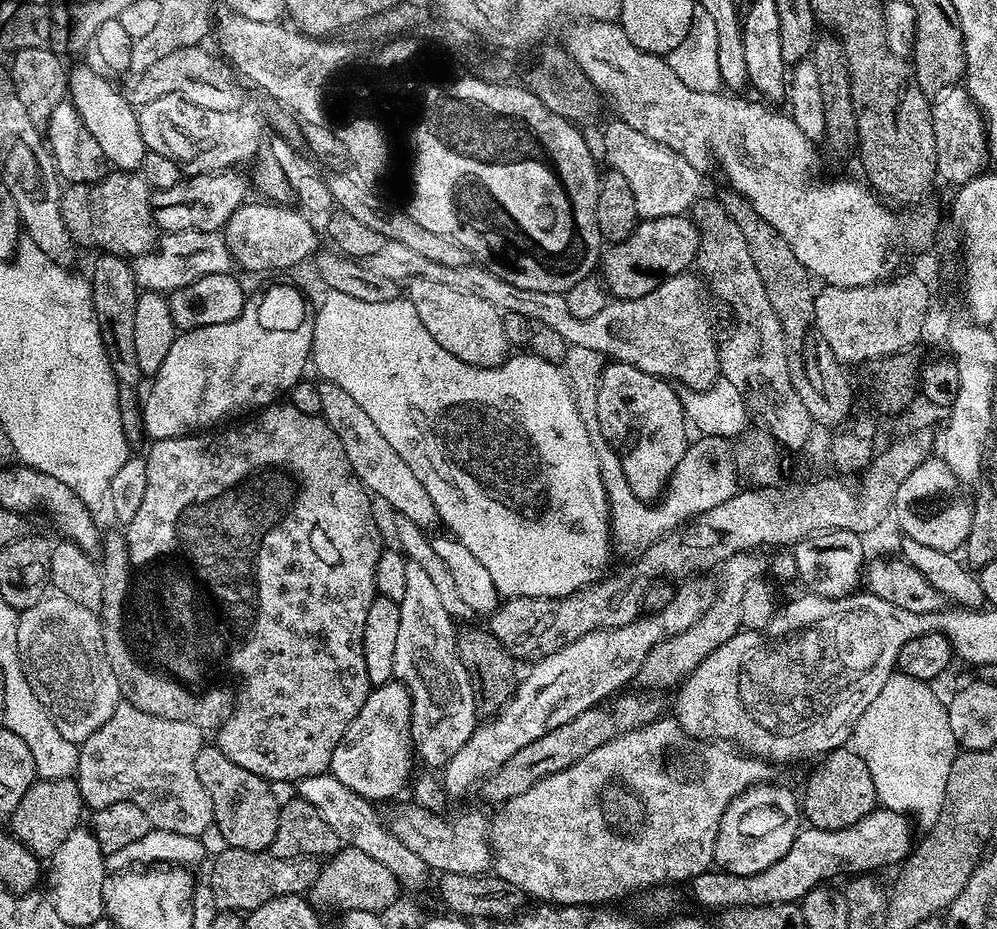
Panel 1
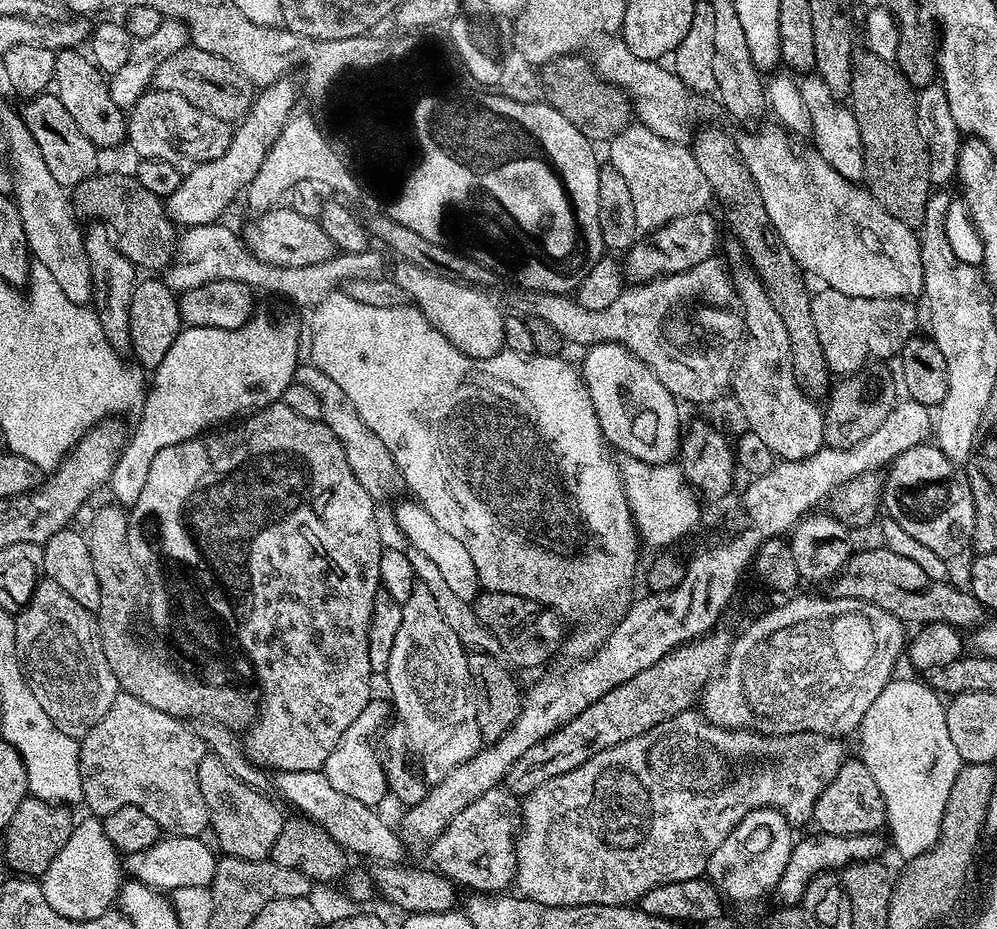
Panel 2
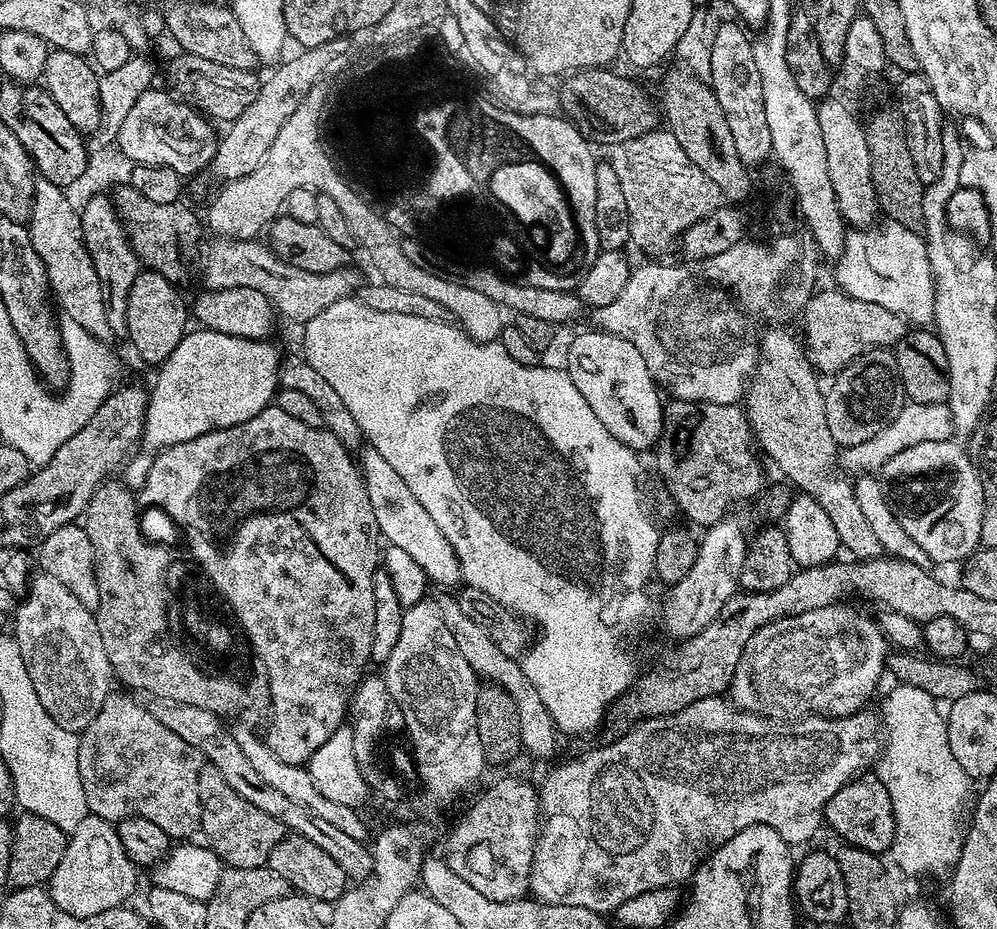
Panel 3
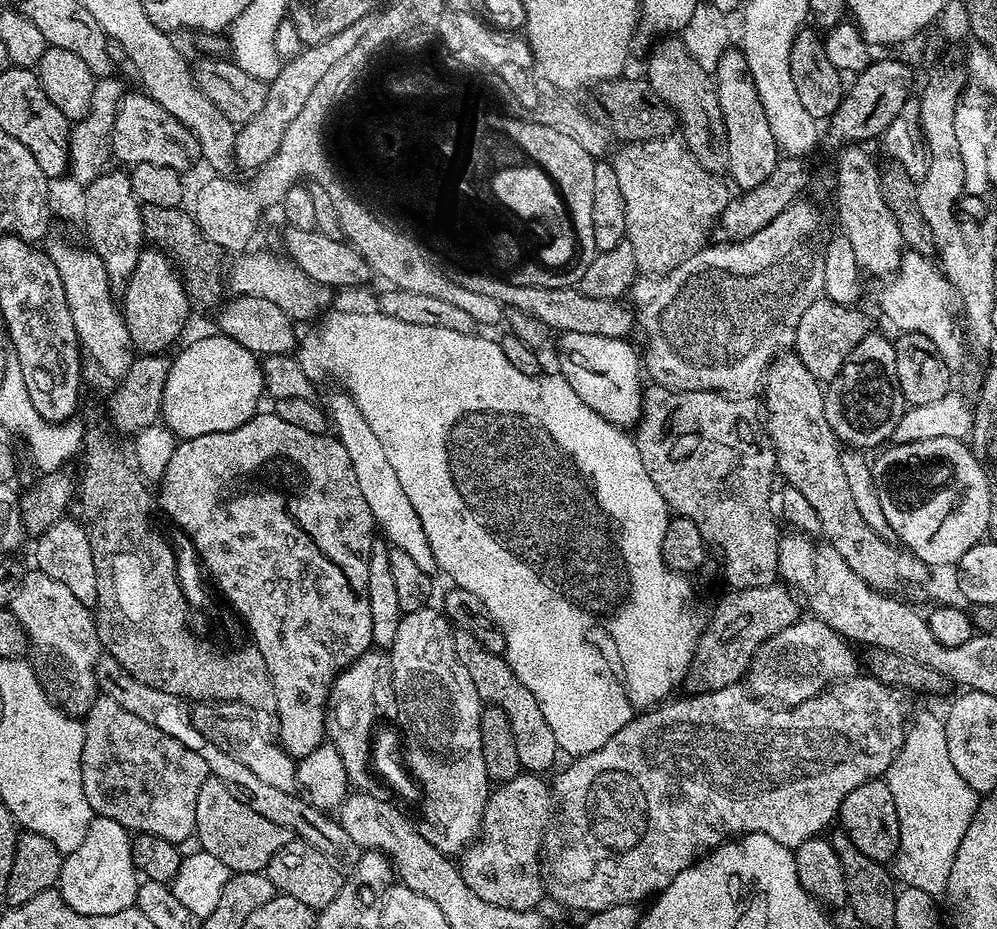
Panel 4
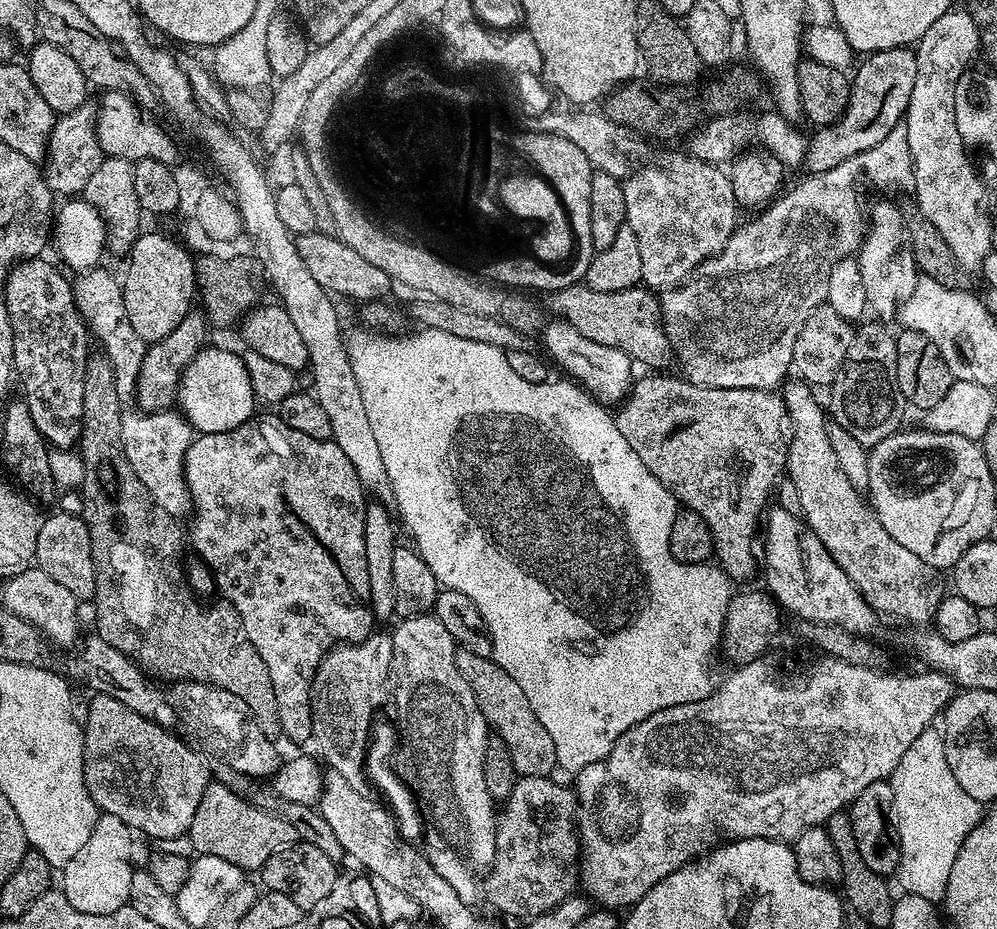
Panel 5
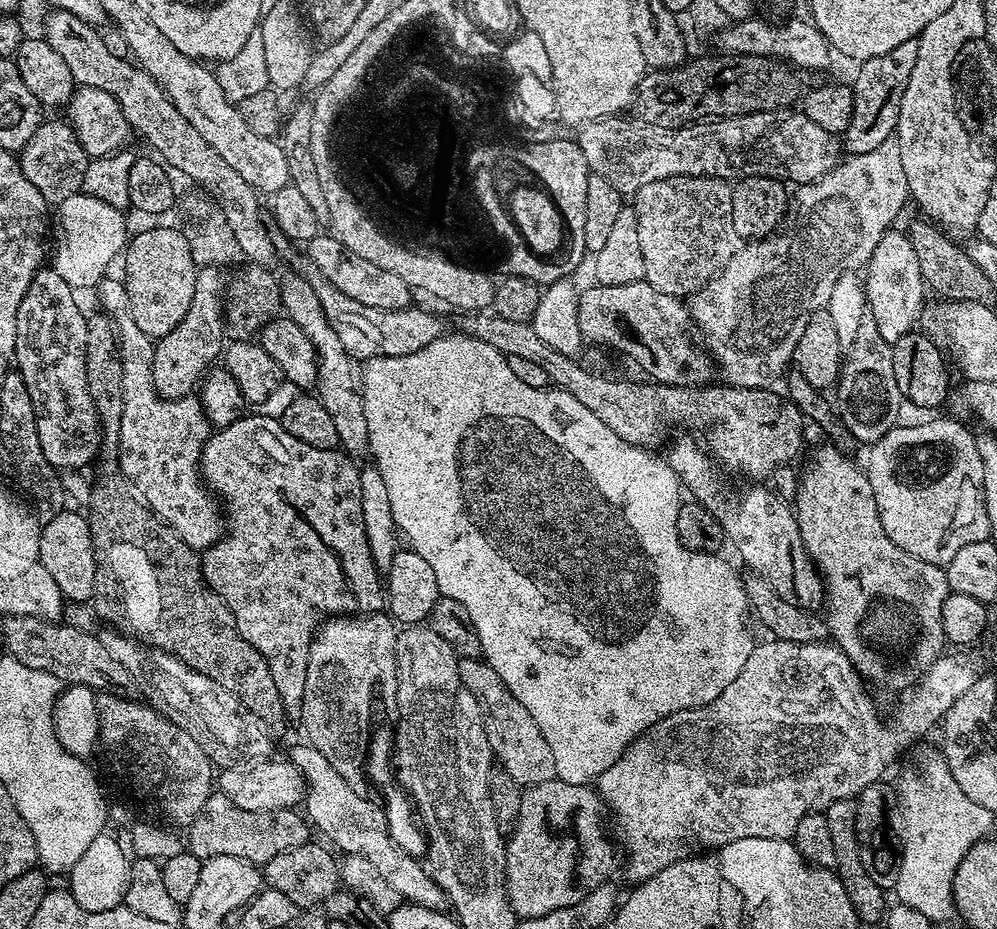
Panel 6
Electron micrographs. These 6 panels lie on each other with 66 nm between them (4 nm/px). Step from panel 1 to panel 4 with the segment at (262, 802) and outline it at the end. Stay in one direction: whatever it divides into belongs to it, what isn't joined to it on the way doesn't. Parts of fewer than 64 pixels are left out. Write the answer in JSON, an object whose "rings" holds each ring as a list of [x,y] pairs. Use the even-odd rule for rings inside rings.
{"rings":[[[208,775],[206,782],[202,782],[202,790],[198,790],[198,802],[194,806],[196,831],[203,852],[214,854],[222,866],[228,868],[229,873],[264,872],[270,858],[282,850],[282,846],[290,843],[294,837],[286,826],[274,826],[262,814],[250,810],[246,802],[236,797],[217,776]]]}

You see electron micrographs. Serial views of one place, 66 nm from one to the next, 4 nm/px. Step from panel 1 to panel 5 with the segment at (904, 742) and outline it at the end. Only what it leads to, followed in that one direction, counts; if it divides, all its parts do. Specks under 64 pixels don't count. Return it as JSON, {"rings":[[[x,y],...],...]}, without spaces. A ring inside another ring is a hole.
{"rings":[[[935,727],[914,738],[914,746],[902,754],[902,762],[893,770],[890,783],[894,790],[892,812],[896,816],[896,837],[900,843],[900,864],[895,879],[900,880],[900,888],[905,893],[933,902],[943,901],[950,866],[954,866],[966,834],[980,821],[981,801],[970,798],[958,786],[958,778],[954,778],[950,762],[946,762],[943,735]]]}

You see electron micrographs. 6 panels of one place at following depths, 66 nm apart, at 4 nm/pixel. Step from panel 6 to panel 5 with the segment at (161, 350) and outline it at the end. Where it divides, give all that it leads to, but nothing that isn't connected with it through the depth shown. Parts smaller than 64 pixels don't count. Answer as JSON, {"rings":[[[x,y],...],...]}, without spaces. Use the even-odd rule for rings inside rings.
{"rings":[[[193,310],[186,314],[186,318],[182,318],[182,322],[178,322],[178,326],[174,326],[174,330],[170,330],[170,334],[166,334],[166,338],[151,341],[145,347],[142,370],[138,370],[134,393],[134,400],[140,403],[137,405],[143,411],[167,412],[177,403],[182,374],[201,348],[209,343],[208,332],[210,325],[203,311]]]}

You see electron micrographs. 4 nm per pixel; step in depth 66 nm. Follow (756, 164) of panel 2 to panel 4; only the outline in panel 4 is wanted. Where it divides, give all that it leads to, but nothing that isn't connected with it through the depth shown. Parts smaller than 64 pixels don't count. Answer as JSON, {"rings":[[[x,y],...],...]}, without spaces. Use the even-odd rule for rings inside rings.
{"rings":[[[911,250],[905,251],[900,257],[900,269],[885,284],[888,285],[880,292],[880,308],[885,318],[900,332],[926,334],[926,338],[938,346],[938,354],[946,358],[948,365],[953,370],[959,369],[964,360],[965,337],[958,323],[958,301],[952,283],[944,277],[937,261]]]}

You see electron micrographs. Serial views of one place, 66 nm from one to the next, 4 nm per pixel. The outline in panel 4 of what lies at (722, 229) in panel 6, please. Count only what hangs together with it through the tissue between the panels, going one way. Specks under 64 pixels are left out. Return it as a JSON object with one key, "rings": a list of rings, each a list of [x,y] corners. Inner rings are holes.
{"rings":[[[671,136],[652,140],[629,141],[623,143],[620,148],[621,149],[617,152],[616,156],[612,158],[612,163],[617,171],[618,186],[621,187],[622,198],[625,199],[626,203],[626,239],[631,244],[632,250],[634,250],[634,258],[636,258],[636,264],[641,273],[644,273],[645,275],[660,275],[666,273],[669,270],[678,267],[678,265],[684,262],[686,258],[692,257],[693,254],[705,247],[710,228],[712,227],[712,230],[715,227],[715,224],[719,221],[719,216],[731,200],[731,191],[728,192],[729,185],[727,183],[724,185],[720,180],[721,177],[717,173],[713,173],[701,166],[695,156],[692,155],[692,152],[685,147],[683,141],[680,141],[677,137]]]}

